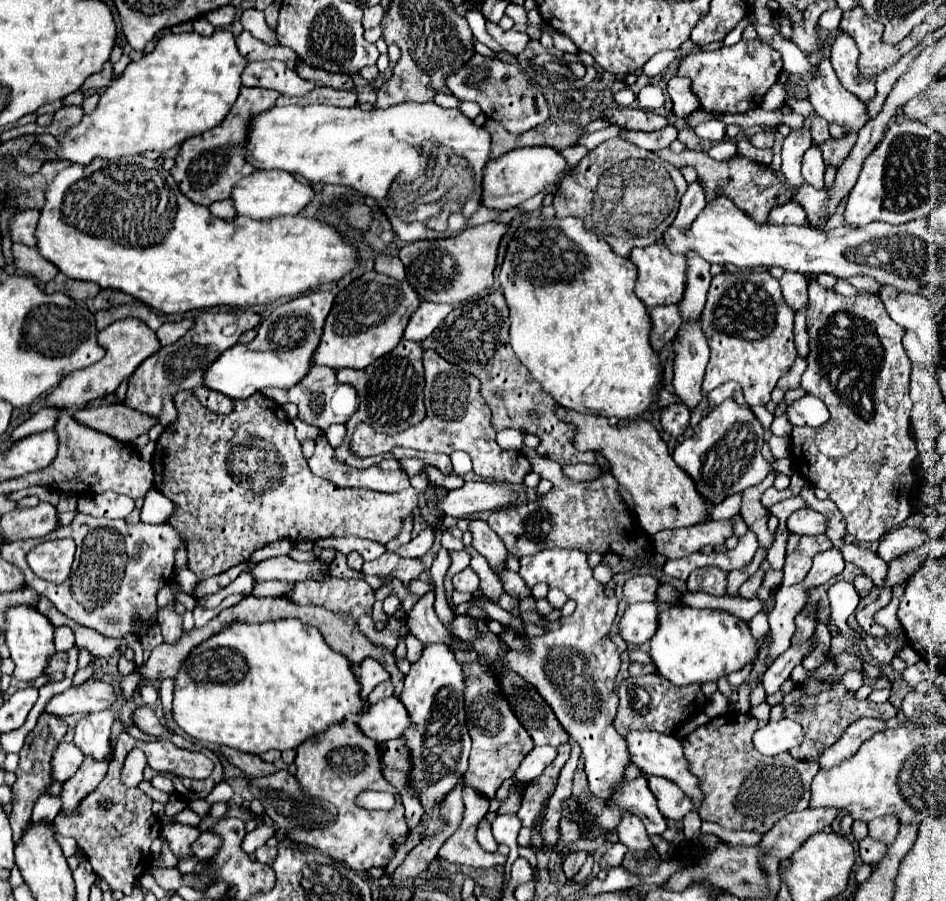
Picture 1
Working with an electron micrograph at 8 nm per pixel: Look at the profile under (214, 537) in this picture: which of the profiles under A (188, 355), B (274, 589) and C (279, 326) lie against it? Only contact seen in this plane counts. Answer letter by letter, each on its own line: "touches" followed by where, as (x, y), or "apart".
A: touches (176, 405)
B: apart
C: touches (247, 397)

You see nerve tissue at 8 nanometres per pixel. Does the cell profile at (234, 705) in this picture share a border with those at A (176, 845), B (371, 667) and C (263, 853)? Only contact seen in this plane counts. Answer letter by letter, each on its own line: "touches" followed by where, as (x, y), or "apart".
A: apart
B: touches (360, 689)
C: apart

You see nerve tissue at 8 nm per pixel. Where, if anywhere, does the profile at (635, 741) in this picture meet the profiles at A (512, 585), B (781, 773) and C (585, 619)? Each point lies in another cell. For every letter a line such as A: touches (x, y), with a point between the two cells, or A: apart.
A: apart
B: touches (696, 776)
C: touches (628, 750)

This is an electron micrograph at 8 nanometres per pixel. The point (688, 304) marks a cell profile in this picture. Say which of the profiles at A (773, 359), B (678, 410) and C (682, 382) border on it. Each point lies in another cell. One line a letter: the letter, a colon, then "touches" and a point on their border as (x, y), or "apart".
A: touches (706, 295)
B: apart
C: touches (691, 319)

